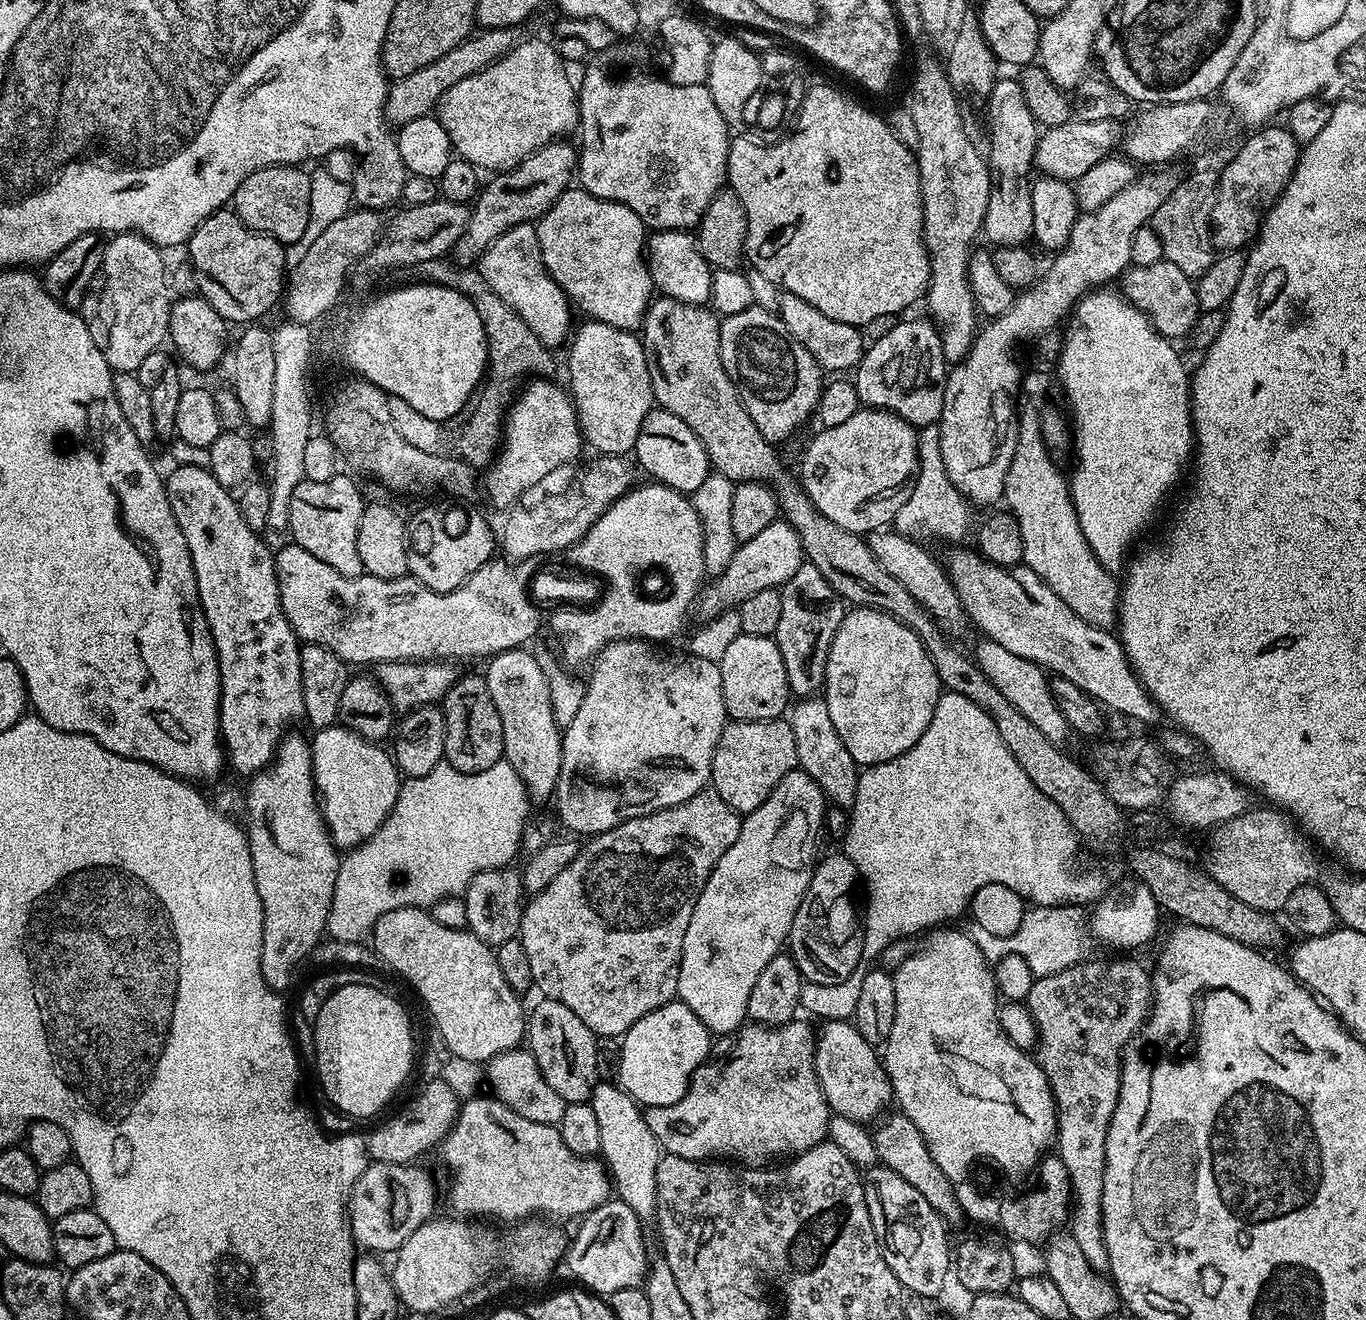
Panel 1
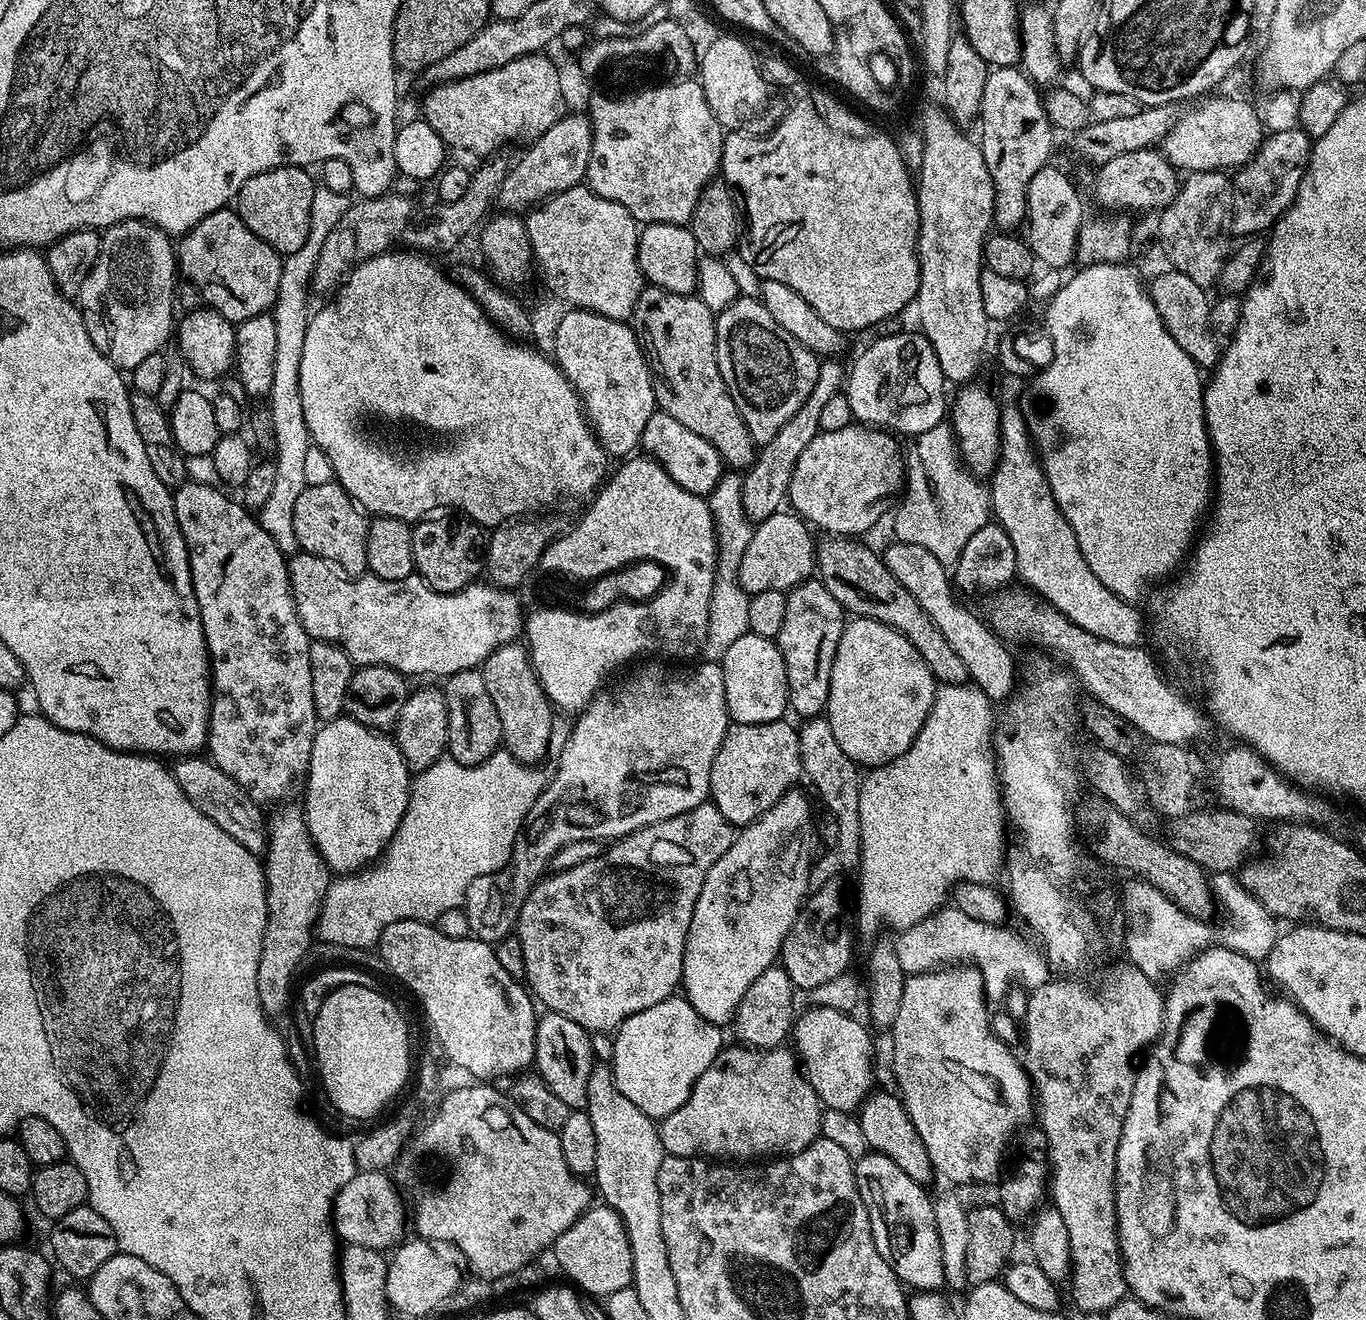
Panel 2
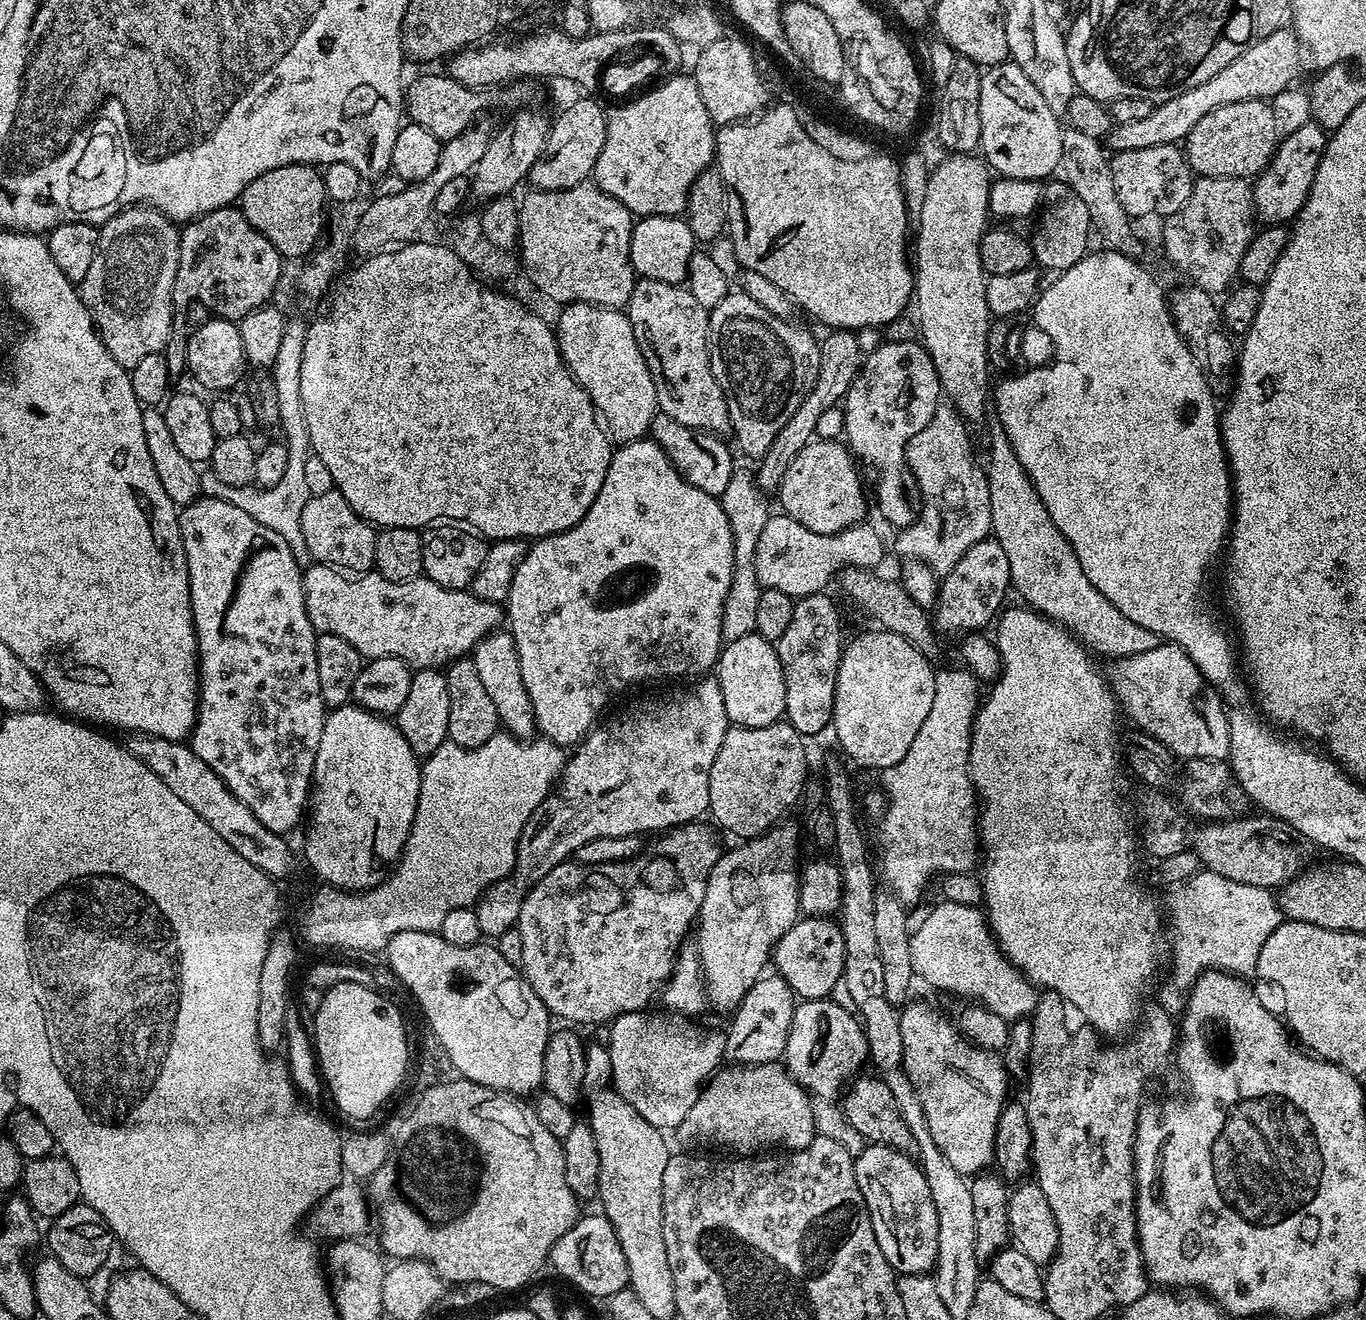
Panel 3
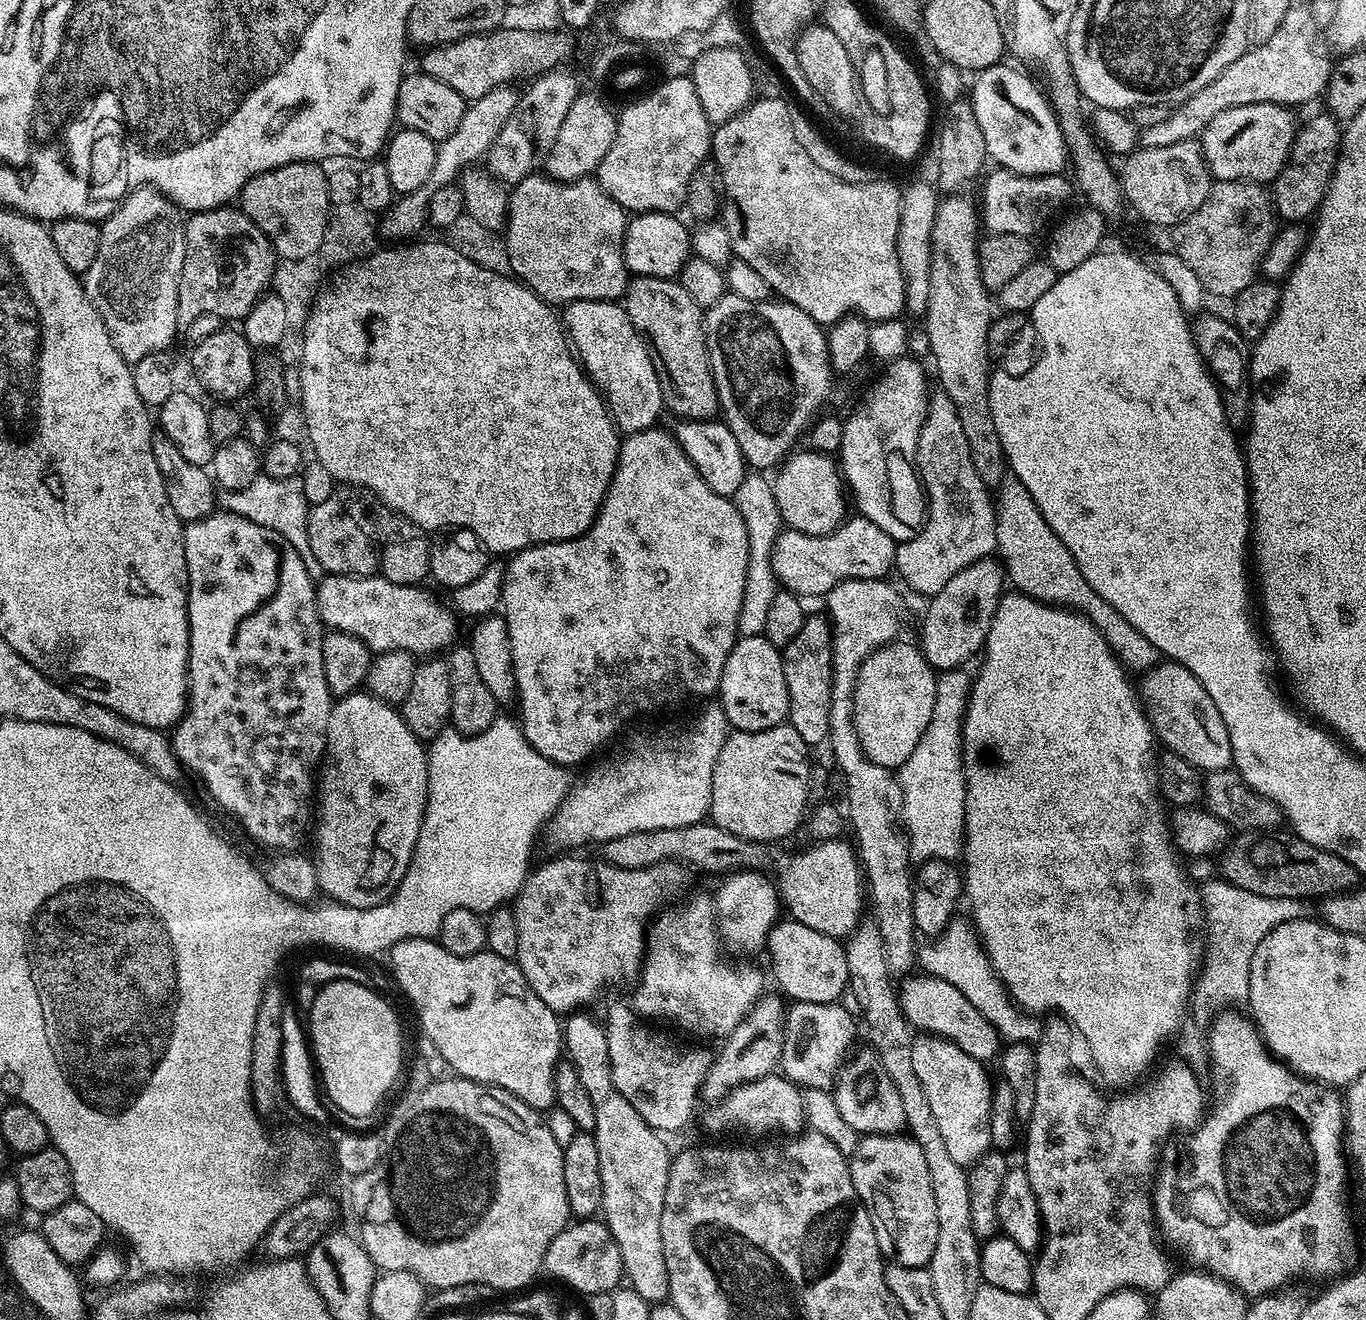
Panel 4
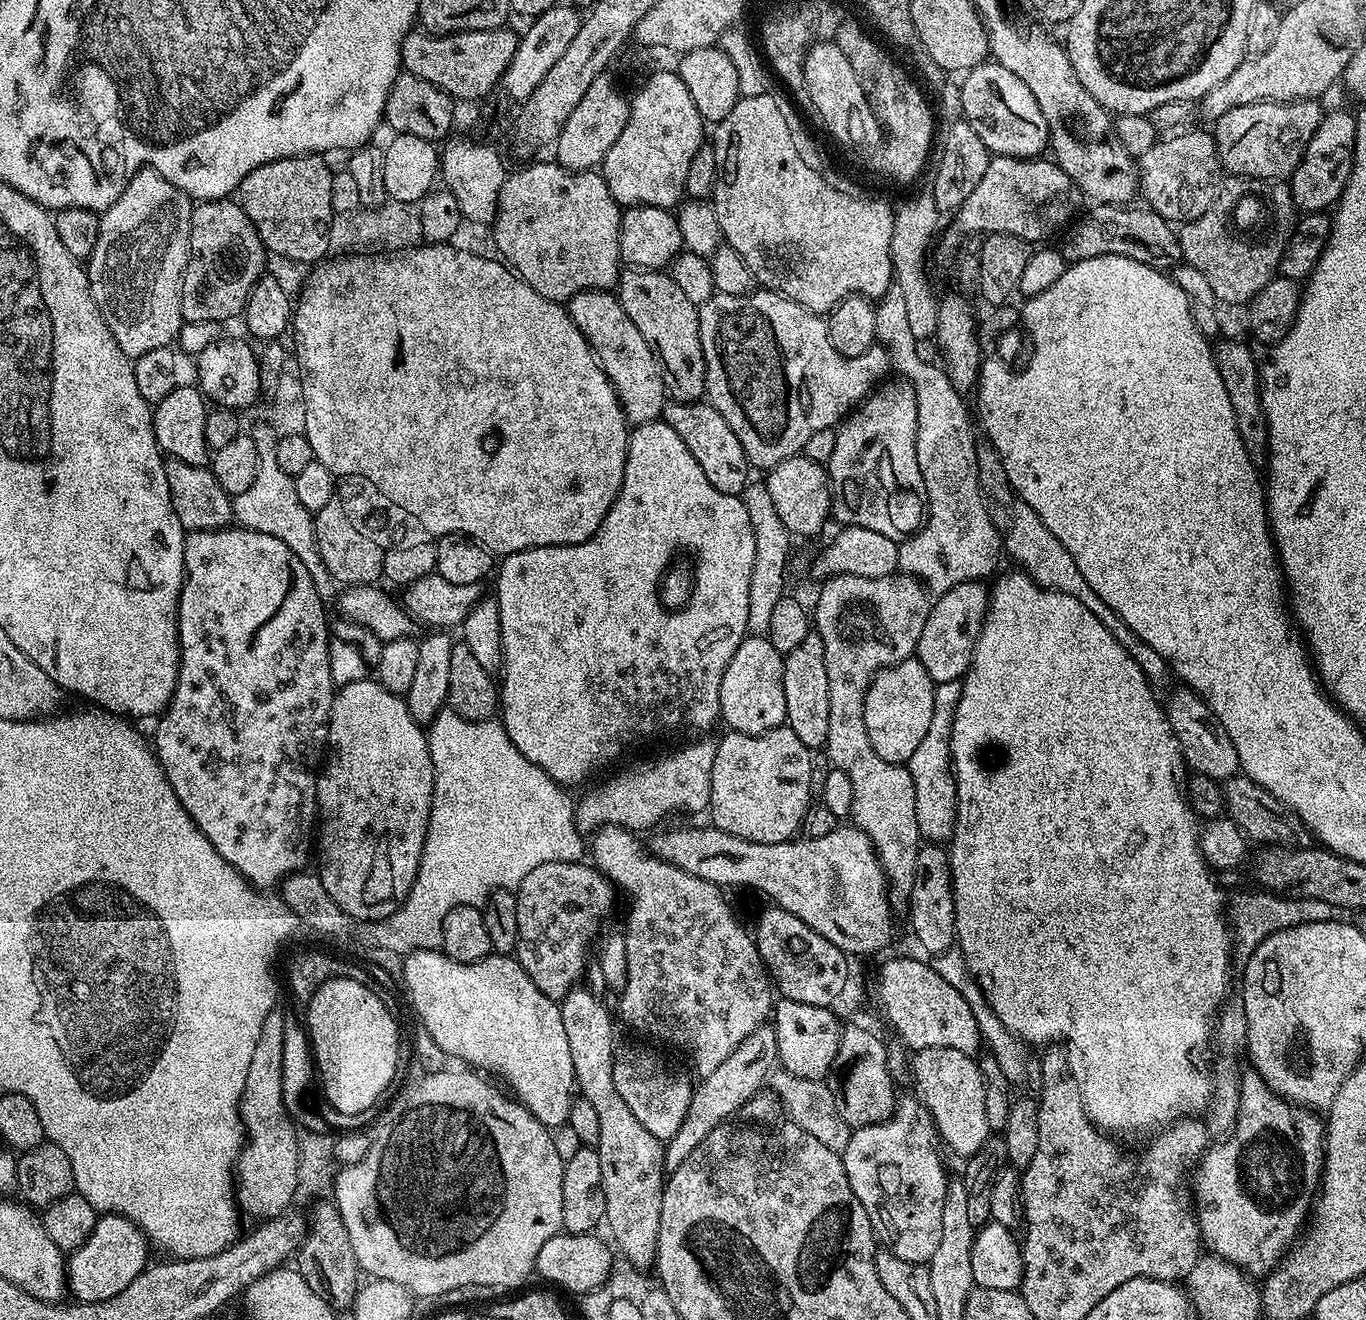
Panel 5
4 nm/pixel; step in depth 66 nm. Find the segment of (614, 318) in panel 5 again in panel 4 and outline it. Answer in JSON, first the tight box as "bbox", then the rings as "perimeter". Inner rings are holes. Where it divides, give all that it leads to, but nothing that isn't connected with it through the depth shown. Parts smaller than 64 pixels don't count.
{"bbox":[562,300,665,434],"perimeter":[[[576,300],[563,309],[562,323],[577,360],[604,397],[617,429],[627,434],[653,427],[665,411],[662,386],[644,338],[634,330],[627,310],[614,300]]]}

